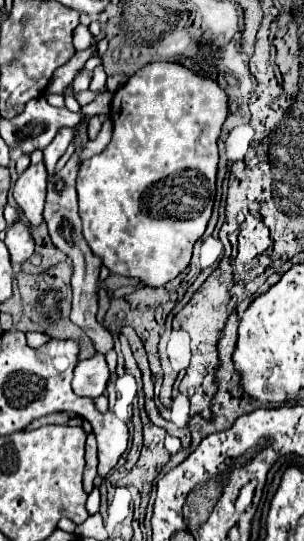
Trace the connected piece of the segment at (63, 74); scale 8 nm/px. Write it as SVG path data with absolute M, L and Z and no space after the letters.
M88 47L84 51L76 51L74 57L62 65L54 75L52 75L52 81L48 85L48 91L52 93L64 93L64 89L72 83L72 79L76 77L76 73L84 67L84 63L94 55L94 47Z

